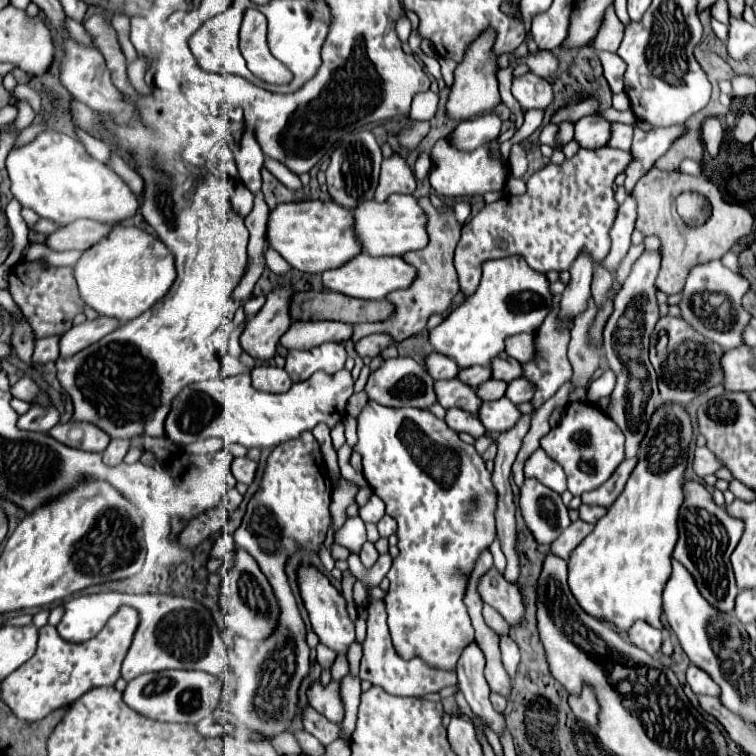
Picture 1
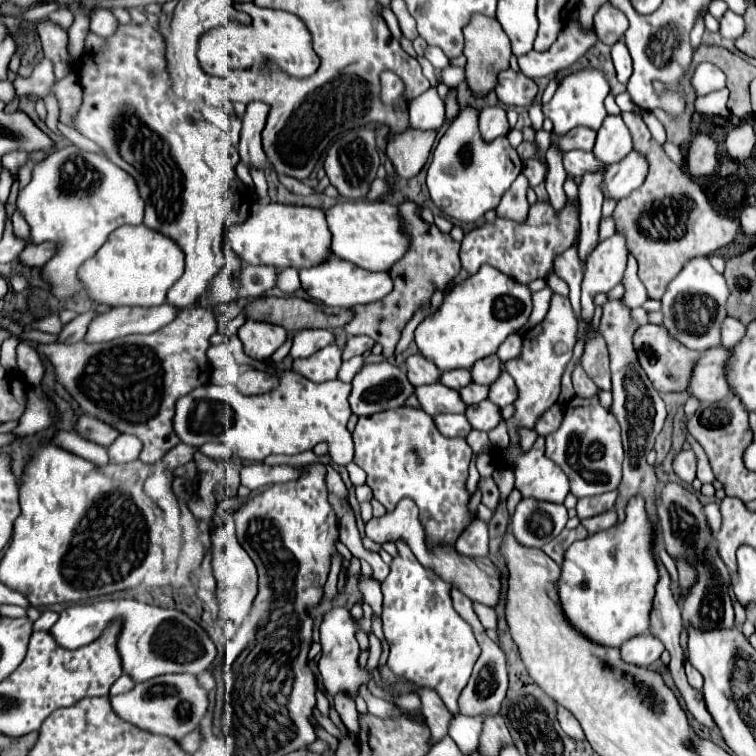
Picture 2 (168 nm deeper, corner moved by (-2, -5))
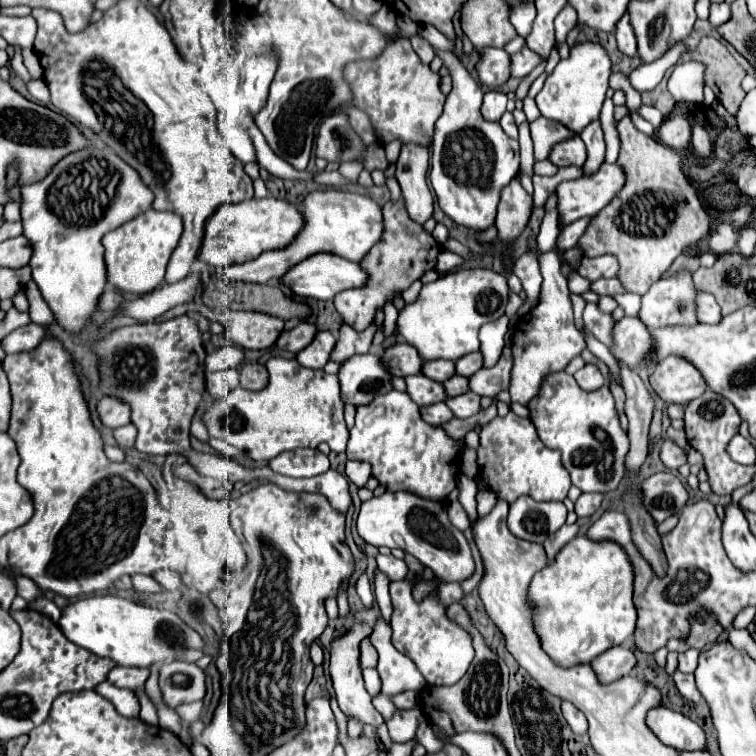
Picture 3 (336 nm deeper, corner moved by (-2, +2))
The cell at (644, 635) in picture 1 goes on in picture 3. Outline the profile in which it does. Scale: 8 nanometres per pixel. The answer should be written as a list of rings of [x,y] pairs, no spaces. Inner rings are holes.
[[[615,646],[599,654],[591,662],[591,666],[595,668],[595,674],[599,676],[599,682],[611,682],[611,680],[617,680],[619,676],[627,676],[637,666],[637,658],[631,648]]]

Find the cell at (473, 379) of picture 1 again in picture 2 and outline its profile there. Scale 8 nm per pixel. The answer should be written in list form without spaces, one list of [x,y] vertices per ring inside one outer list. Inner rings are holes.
[[[455,369],[455,371],[443,371],[439,377],[439,383],[443,383],[449,389],[459,391],[461,387],[471,383],[471,375],[467,369]]]

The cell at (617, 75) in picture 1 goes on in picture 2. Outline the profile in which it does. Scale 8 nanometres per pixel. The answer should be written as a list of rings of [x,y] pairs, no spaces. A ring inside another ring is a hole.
[[[617,41],[613,47],[611,47],[611,57],[613,57],[613,63],[615,63],[615,69],[617,69],[617,79],[621,83],[627,83],[629,77],[631,77],[631,55],[627,51],[627,45],[621,41]]]

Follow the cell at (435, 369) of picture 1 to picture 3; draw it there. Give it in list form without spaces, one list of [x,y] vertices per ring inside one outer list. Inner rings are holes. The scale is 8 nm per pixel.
[[[399,342],[387,348],[383,354],[383,364],[387,364],[387,370],[393,376],[413,376],[423,372],[423,358],[407,342]]]

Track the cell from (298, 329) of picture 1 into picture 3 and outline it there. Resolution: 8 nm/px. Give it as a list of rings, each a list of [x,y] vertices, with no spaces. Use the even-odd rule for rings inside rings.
[[[301,322],[299,326],[295,326],[293,330],[289,332],[283,332],[277,340],[277,346],[283,348],[283,350],[289,350],[289,352],[301,352],[303,348],[307,348],[313,338],[317,334],[317,326],[315,324],[309,324],[309,322]]]

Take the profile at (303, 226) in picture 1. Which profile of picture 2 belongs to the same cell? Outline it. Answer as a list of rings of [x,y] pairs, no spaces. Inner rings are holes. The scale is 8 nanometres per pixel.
[[[253,203],[247,221],[227,227],[225,245],[233,249],[245,265],[275,265],[279,269],[315,267],[331,257],[331,233],[323,211],[281,203]]]

